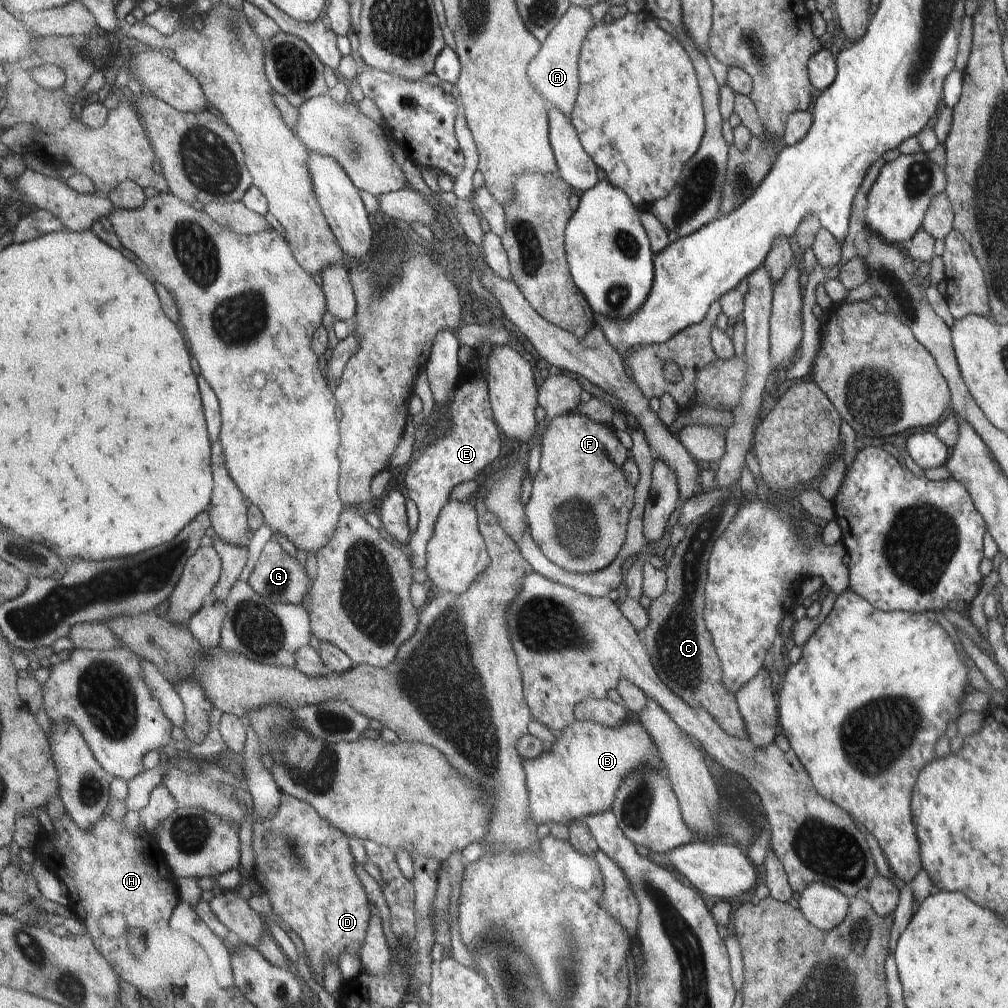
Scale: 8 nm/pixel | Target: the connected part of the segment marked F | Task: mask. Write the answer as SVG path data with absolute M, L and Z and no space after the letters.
M575 412L552 418L545 433L542 435L540 467L533 482L531 500L526 505L526 516L532 537L551 562L568 570L570 573L594 573L607 568L617 558L619 551L622 550L622 546L625 544L630 516L635 506L636 487L629 485L623 470L621 470L623 464L629 460L631 455L632 451L623 446L623 442L617 438L610 426L594 421L590 416Z

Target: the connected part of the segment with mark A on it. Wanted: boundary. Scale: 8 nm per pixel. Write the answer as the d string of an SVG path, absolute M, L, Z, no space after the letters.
M571 5L570 10L561 19L557 27L551 31L547 40L530 62L528 73L535 88L546 98L550 107L557 107L565 116L573 116L576 100L580 91L580 56L582 48L597 21L591 16L589 9L579 5Z

